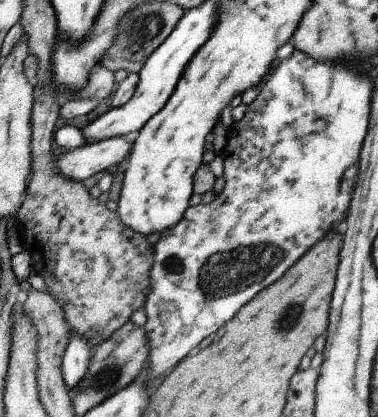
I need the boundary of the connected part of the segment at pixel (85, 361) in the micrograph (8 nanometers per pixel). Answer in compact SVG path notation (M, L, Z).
M72 332L62 360L63 380L69 391L79 386L79 382L83 382L83 376L90 369L92 360L93 350L87 340L81 334Z

